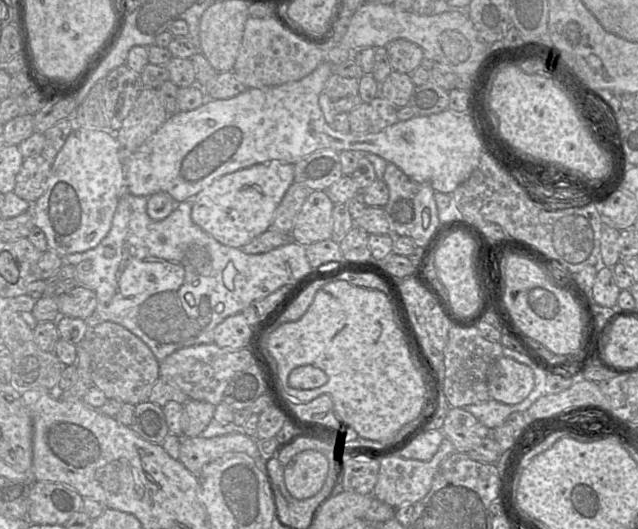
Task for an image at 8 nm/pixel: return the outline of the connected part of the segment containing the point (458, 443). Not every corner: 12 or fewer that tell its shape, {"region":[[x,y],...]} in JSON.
{"region":[[463,408],[449,409],[442,432],[468,453],[489,429]]}

